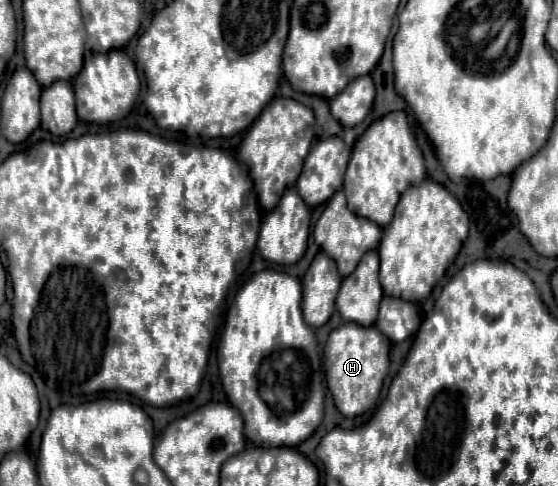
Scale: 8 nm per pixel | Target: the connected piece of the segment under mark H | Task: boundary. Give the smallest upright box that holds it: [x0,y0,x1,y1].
[324,323,390,419]

